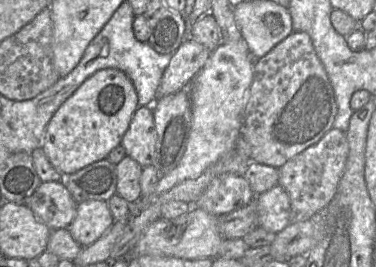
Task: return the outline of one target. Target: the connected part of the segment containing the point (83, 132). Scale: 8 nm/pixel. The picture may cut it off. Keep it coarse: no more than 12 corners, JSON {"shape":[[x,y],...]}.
{"shape":[[97,71],[48,122],[63,176],[106,159],[138,106],[124,72]]}

